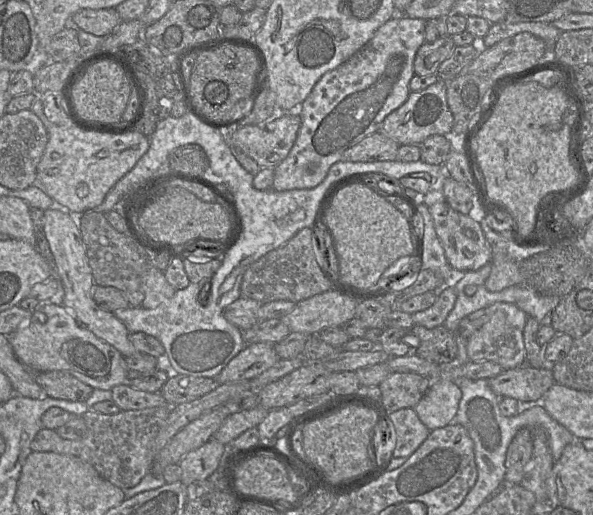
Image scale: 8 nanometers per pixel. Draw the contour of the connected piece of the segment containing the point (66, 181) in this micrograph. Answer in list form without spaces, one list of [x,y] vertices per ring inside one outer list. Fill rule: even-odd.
[[[36,94],[31,110],[39,117],[48,133],[48,142],[37,165],[34,184],[48,194],[59,207],[81,215],[100,205],[109,190],[127,174],[148,151],[150,138],[138,131],[108,134],[83,131],[74,126],[58,126],[45,116],[42,97]]]

